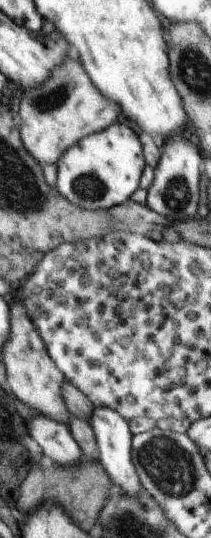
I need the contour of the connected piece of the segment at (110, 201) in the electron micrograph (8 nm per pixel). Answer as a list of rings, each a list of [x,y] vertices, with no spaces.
[[[119,120],[72,145],[57,163],[58,190],[69,201],[88,211],[111,209],[129,201],[139,189],[139,181],[147,165],[143,145],[133,127]]]

